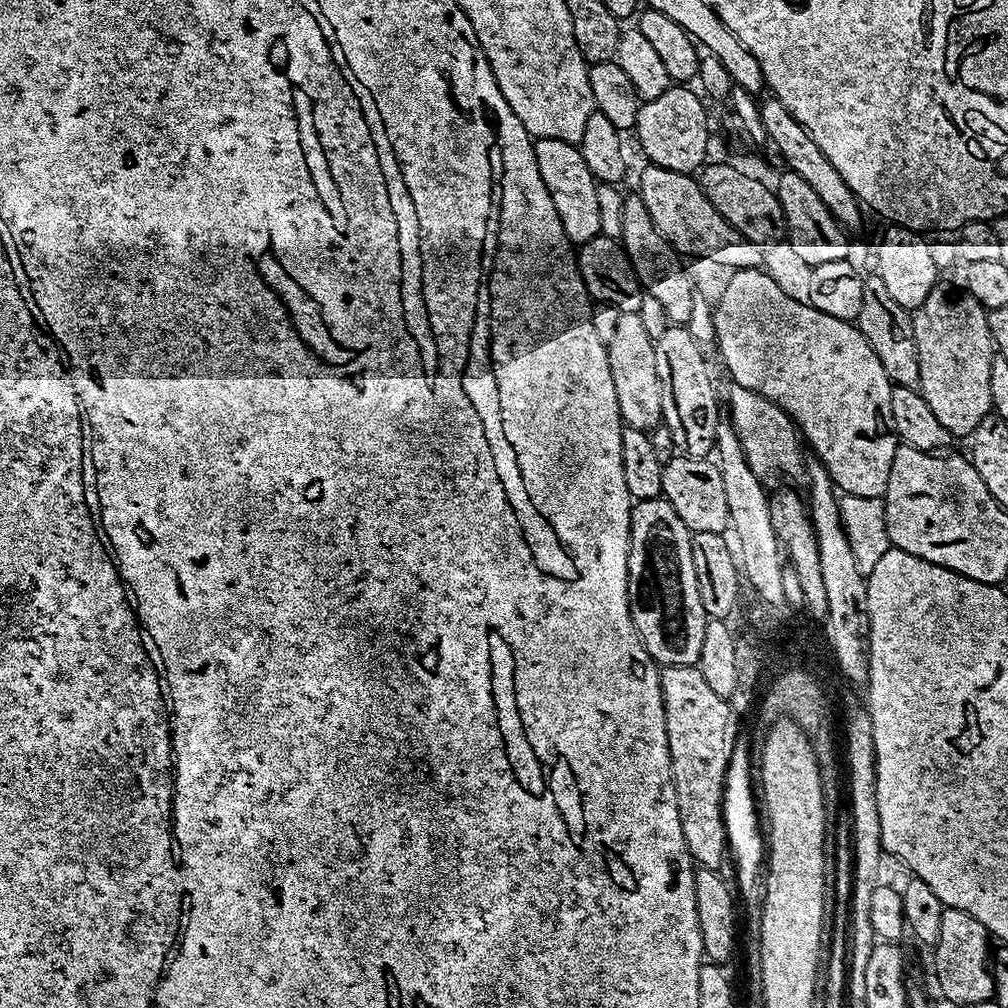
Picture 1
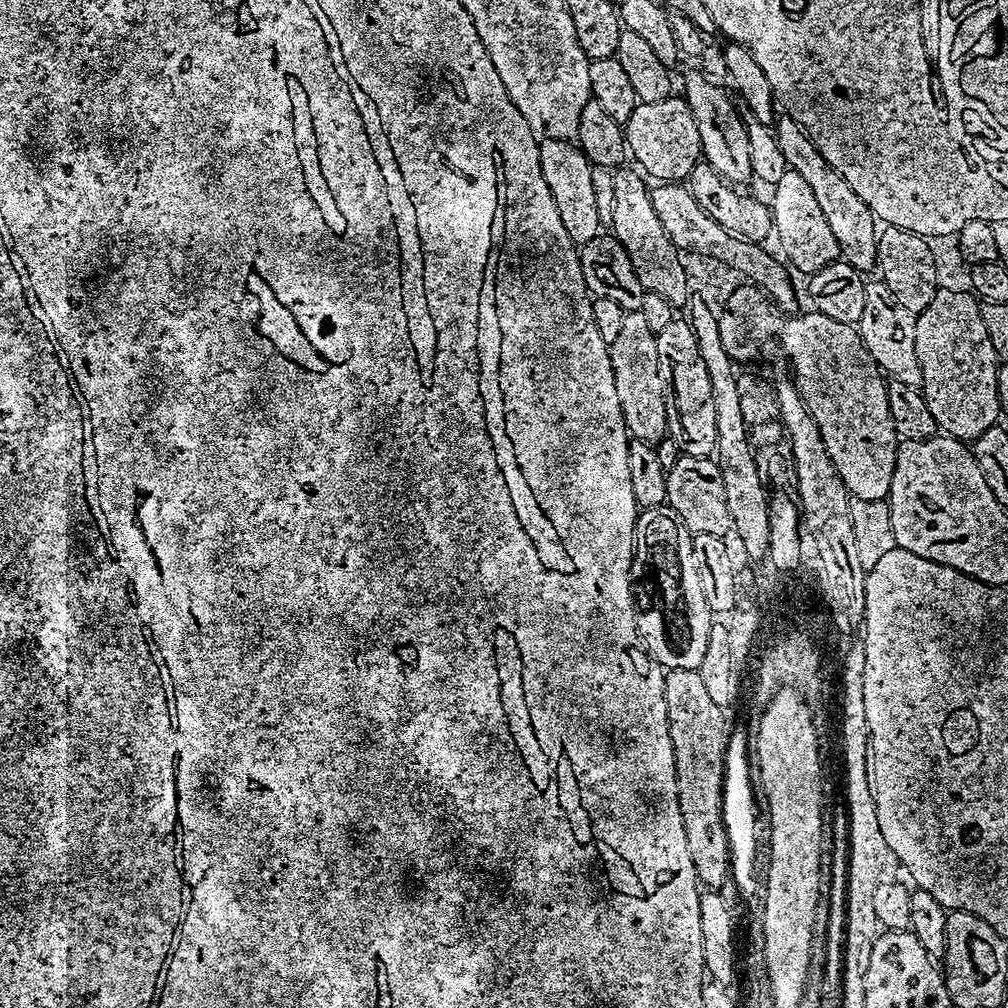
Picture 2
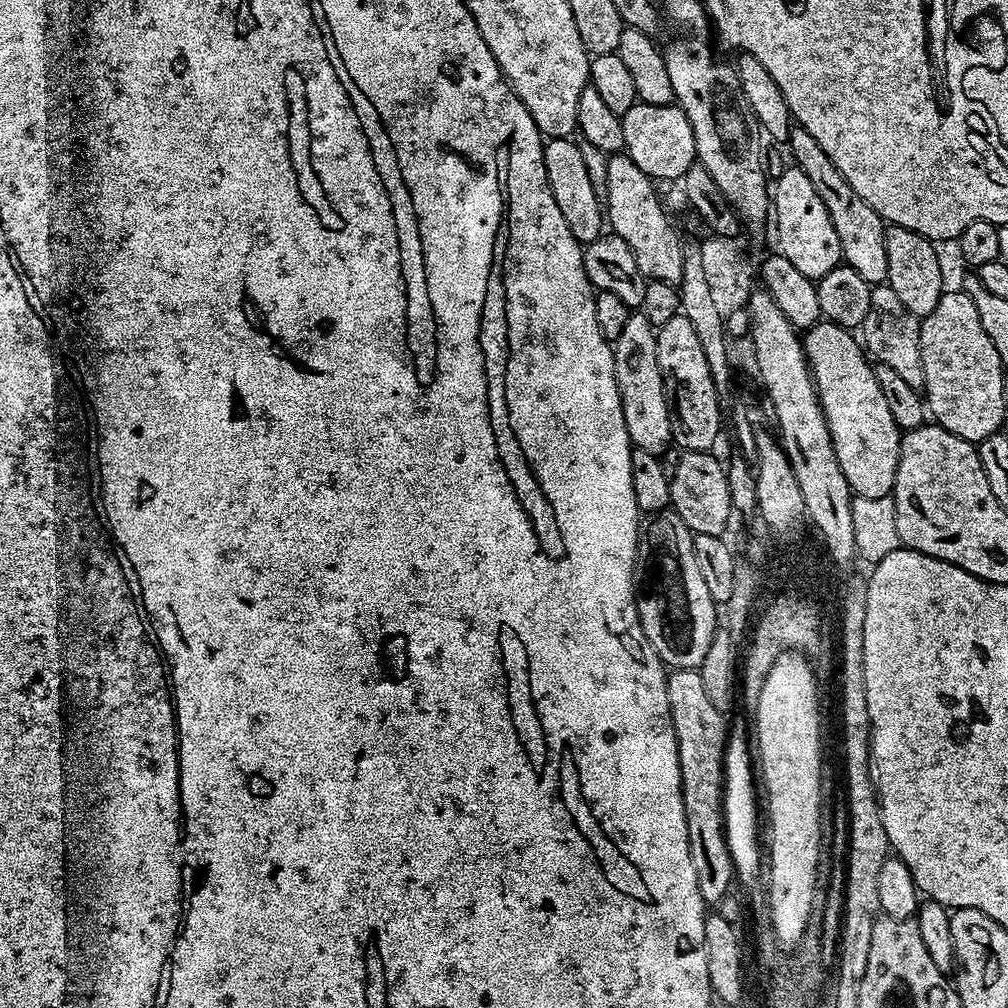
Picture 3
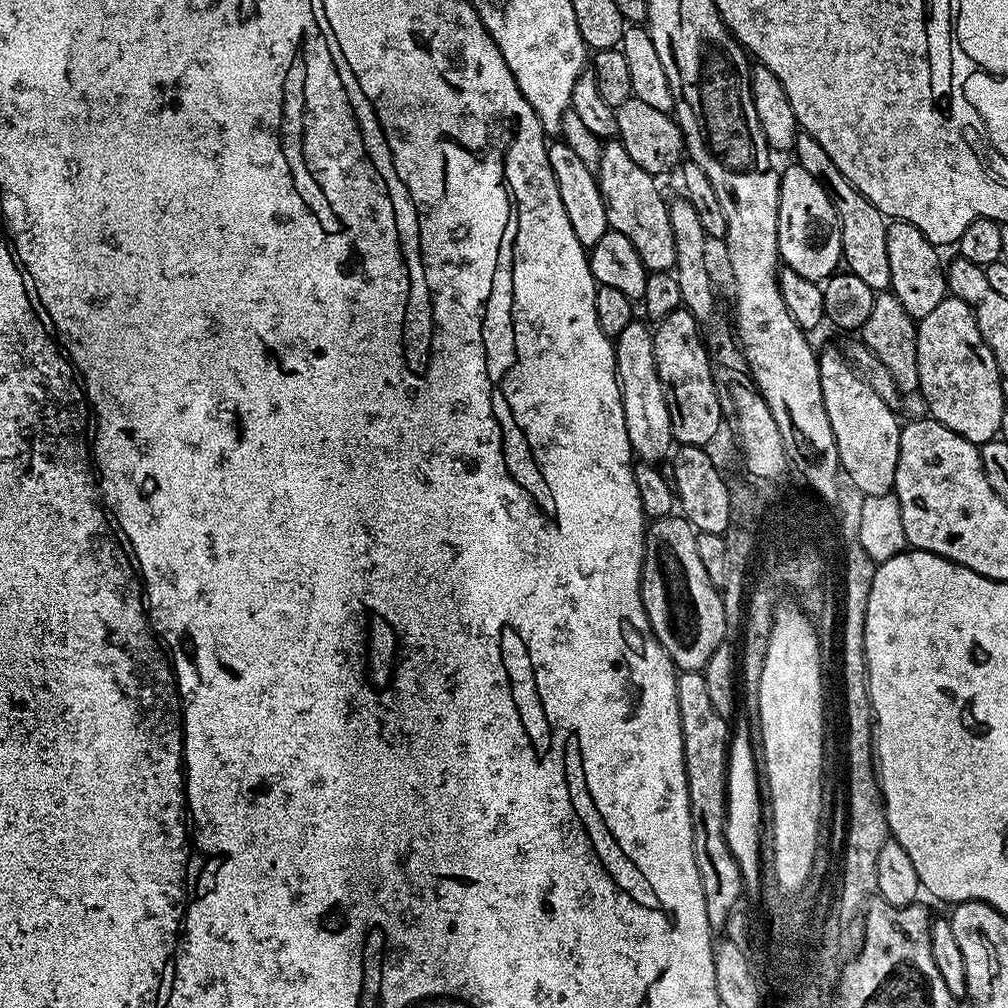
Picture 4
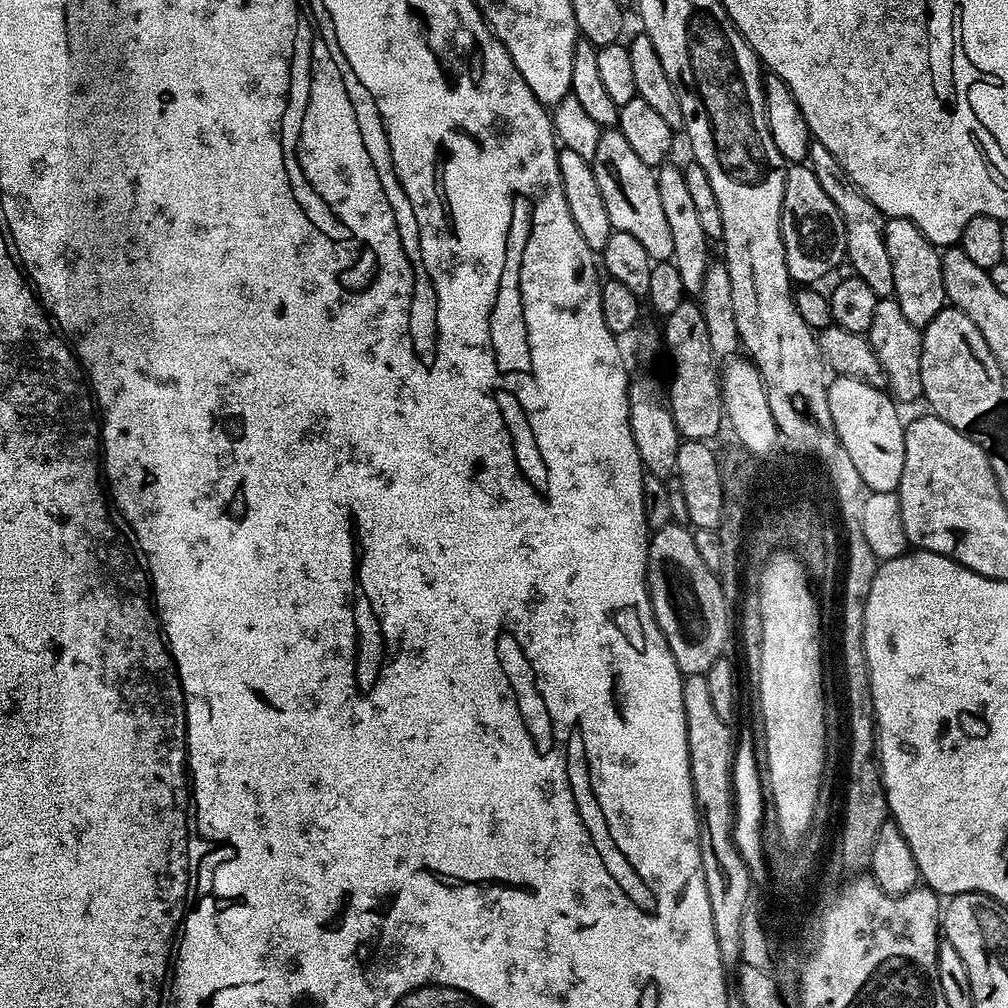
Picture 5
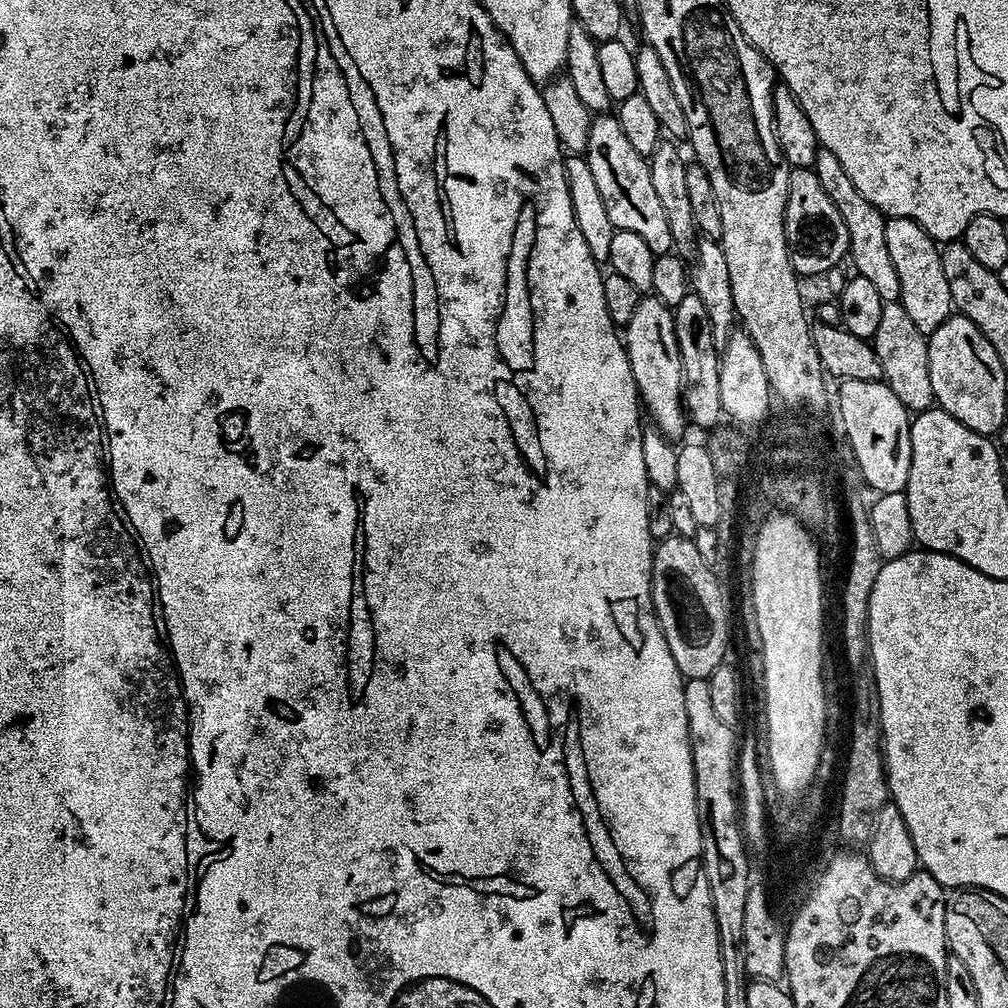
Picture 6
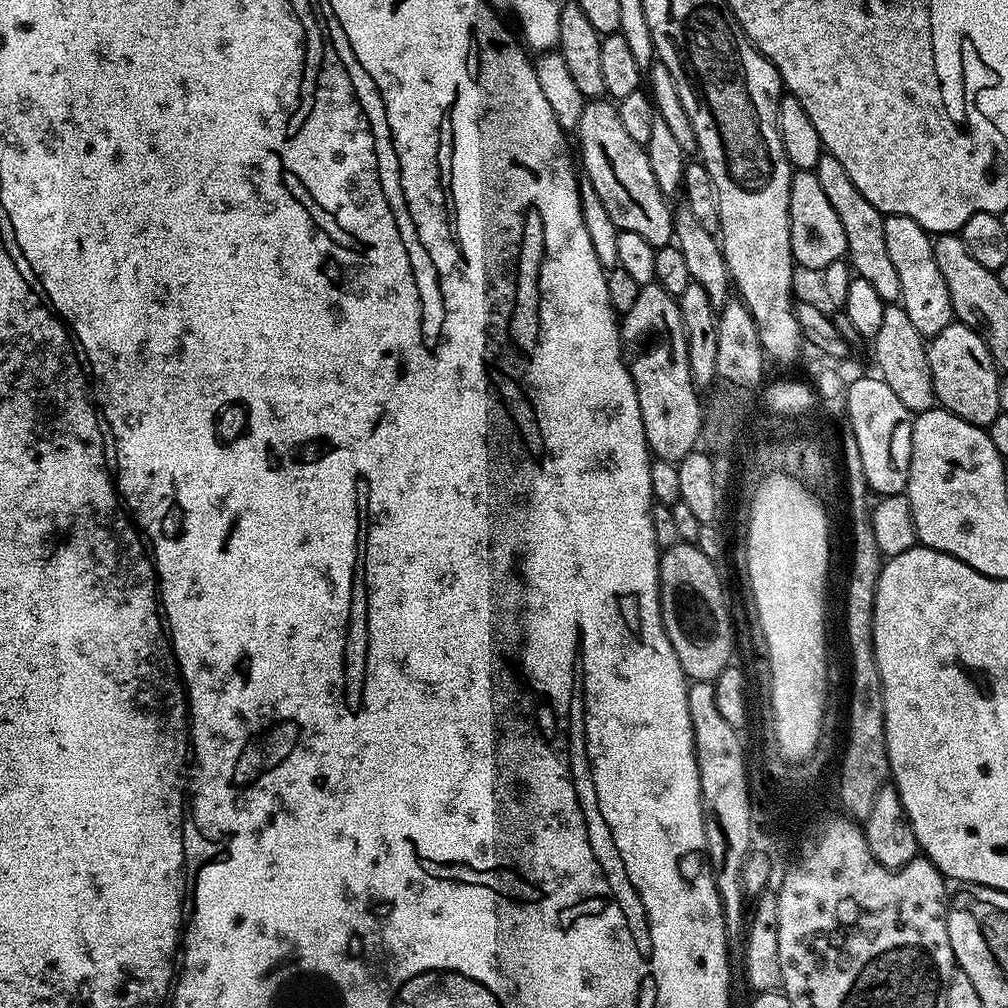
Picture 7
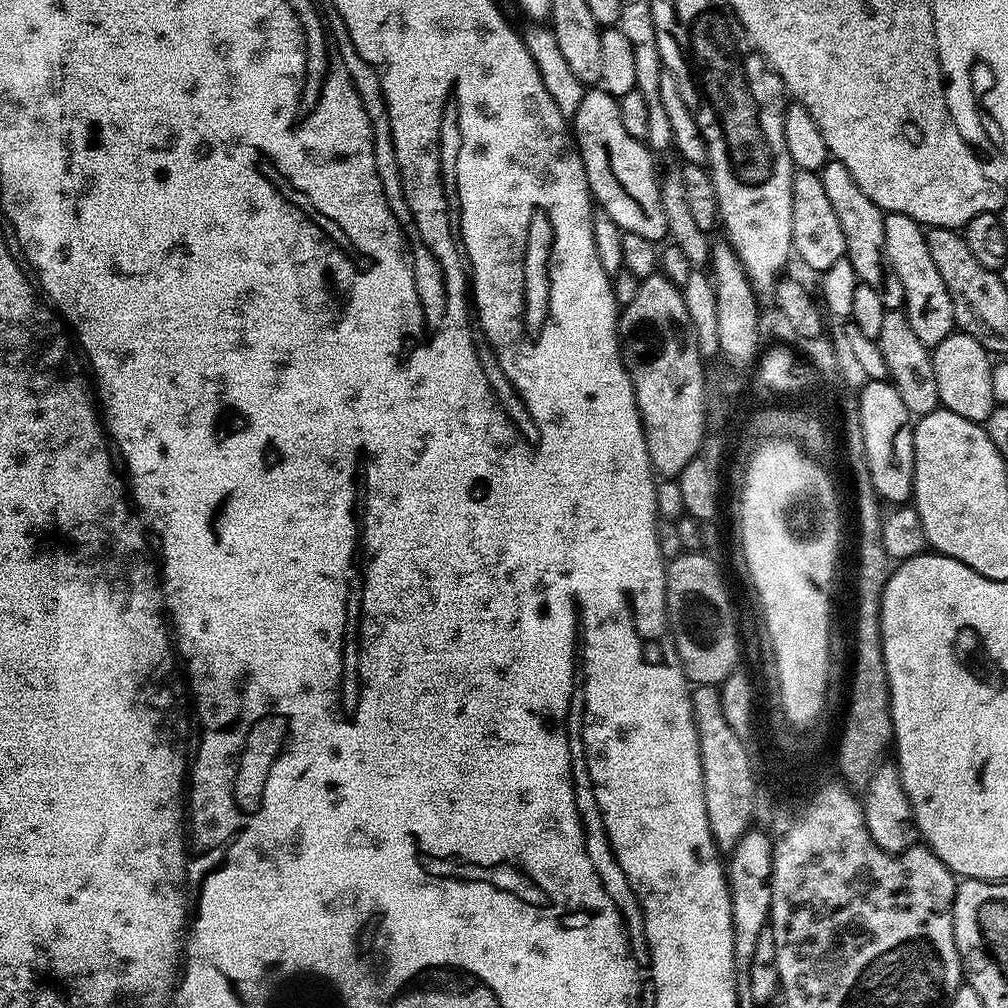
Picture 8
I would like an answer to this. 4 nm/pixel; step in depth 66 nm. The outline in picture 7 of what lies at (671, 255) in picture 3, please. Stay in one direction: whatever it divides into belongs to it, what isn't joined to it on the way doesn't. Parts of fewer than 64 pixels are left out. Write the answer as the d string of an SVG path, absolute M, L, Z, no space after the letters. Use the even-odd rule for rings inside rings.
M604 98L589 99L574 129L574 136L580 139L583 175L592 183L594 190L598 190L598 198L602 198L617 229L639 234L655 249L671 245L674 240L673 209L668 208L669 201L658 190L658 182L654 182L654 170L650 170L645 145L634 142L622 127L616 104Z

